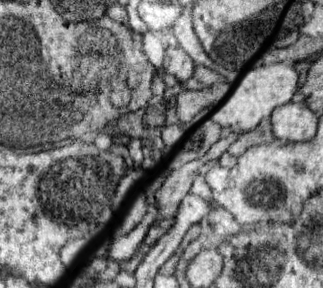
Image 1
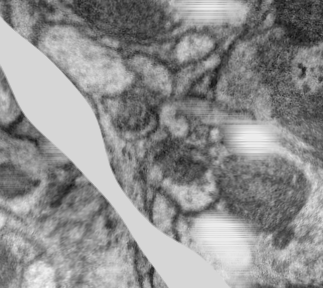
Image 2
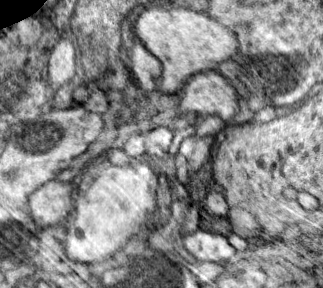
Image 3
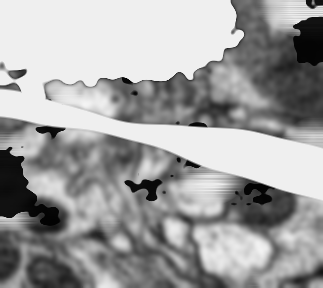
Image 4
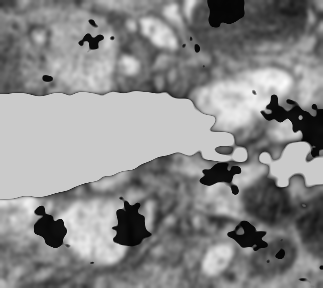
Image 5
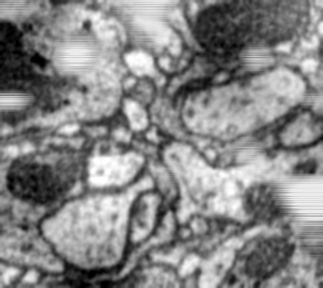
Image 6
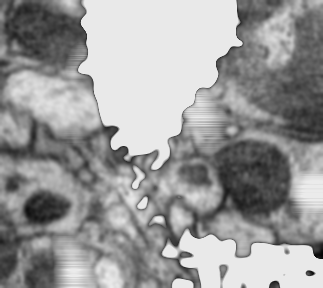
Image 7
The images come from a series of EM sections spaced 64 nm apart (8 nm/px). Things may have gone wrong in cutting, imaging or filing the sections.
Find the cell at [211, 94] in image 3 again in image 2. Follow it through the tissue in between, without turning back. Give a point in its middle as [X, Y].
[178, 171]

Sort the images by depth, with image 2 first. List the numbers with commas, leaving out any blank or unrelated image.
2, 7, 1, 4, 6, 5, 3

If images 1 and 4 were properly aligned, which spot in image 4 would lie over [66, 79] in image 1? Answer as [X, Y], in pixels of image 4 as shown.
[274, 37]

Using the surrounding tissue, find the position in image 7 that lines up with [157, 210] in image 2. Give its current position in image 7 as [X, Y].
[176, 223]

